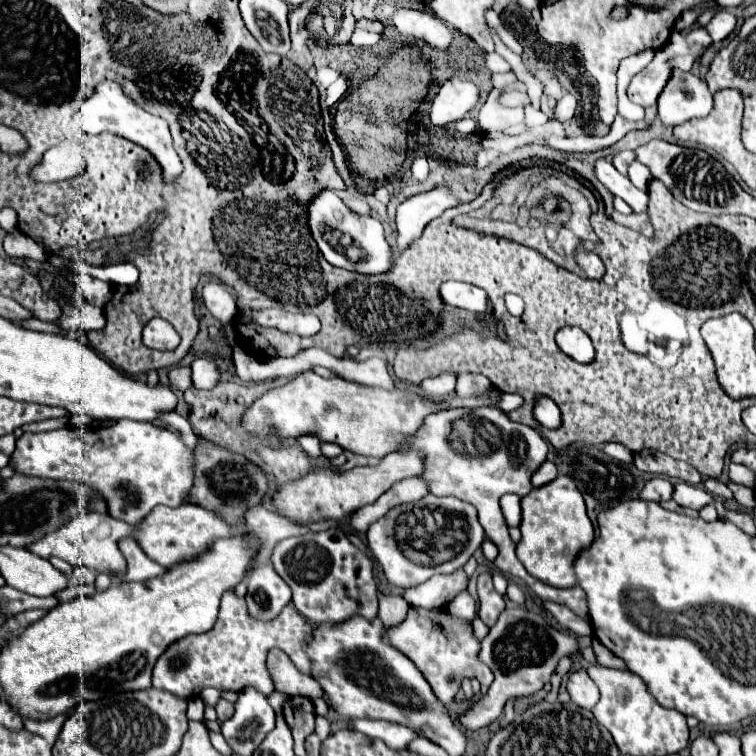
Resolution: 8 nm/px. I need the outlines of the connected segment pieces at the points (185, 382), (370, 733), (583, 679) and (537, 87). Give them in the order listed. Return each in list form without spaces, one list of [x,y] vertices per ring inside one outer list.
[[[174,367],[168,377],[170,377],[170,385],[180,391],[192,387],[192,369],[190,367]]]
[[[354,719],[350,725],[352,731],[362,733],[370,739],[380,739],[384,741],[390,749],[404,749],[410,739],[416,739],[416,733],[412,729],[404,729],[402,725],[392,725],[388,721],[364,721],[364,719]]]
[[[580,669],[580,671],[574,671],[568,679],[568,693],[572,697],[572,701],[578,705],[578,707],[584,707],[584,709],[592,709],[596,703],[598,703],[598,689],[594,685],[594,681],[588,677],[586,669]]]
[[[492,29],[492,35],[494,35],[494,43],[496,43],[496,51],[512,65],[516,77],[523,82],[527,87],[527,93],[532,101],[532,104],[539,108],[540,98],[544,92],[544,87],[542,83],[532,74],[530,74],[524,63],[522,63],[521,57],[518,57],[516,53],[512,53],[510,49],[506,49],[498,37],[498,33]]]

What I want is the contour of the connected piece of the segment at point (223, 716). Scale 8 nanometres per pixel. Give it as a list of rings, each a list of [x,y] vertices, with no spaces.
[[[220,699],[220,701],[216,703],[216,711],[218,711],[218,719],[220,719],[220,721],[226,721],[226,719],[230,719],[230,717],[234,715],[234,705],[228,703],[226,699]]]

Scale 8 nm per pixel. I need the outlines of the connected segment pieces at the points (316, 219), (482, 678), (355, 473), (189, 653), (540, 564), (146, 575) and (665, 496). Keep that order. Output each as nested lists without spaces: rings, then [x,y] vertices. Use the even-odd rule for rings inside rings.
[[[322,191],[310,203],[308,221],[310,221],[308,225],[312,229],[312,237],[316,239],[324,259],[330,265],[342,267],[346,271],[356,271],[362,275],[380,275],[392,269],[390,245],[384,237],[382,223],[374,217],[362,217],[354,213],[350,207],[344,205],[344,201],[334,191]]]
[[[410,607],[406,619],[400,625],[388,629],[388,639],[396,649],[404,651],[404,655],[424,673],[436,697],[446,705],[450,705],[456,699],[456,693],[462,687],[464,679],[472,681],[474,677],[482,687],[488,687],[493,682],[490,667],[478,659],[480,641],[474,637],[472,623],[454,617],[444,609]],[[432,655],[436,655],[436,659]]]
[[[420,451],[388,453],[378,467],[354,467],[346,473],[334,469],[314,469],[312,473],[308,473],[308,477],[282,485],[278,493],[272,495],[272,501],[278,513],[294,523],[312,523],[320,519],[344,521],[346,515],[354,513],[364,505],[374,503],[394,483],[408,477],[420,477],[422,473],[424,473],[424,453]]]
[[[228,591],[222,597],[218,619],[208,633],[184,637],[162,653],[154,667],[152,685],[186,699],[198,695],[206,687],[240,693],[246,687],[255,686],[269,695],[274,691],[274,683],[266,667],[268,651],[272,647],[282,649],[296,663],[297,668],[308,675],[308,659],[302,651],[302,641],[310,637],[310,633],[312,625],[294,609],[294,605],[286,605],[276,621],[252,621],[252,617],[248,617],[244,599],[238,599],[234,591]]]
[[[556,477],[554,481],[532,489],[522,497],[522,539],[518,541],[516,555],[526,567],[526,571],[552,587],[572,587],[576,585],[576,575],[572,563],[580,549],[592,543],[594,527],[586,515],[586,505],[582,493],[570,477]]]
[[[126,537],[122,541],[118,541],[118,547],[126,559],[126,571],[124,575],[120,575],[120,581],[146,581],[152,577],[160,577],[166,567],[156,565],[156,561],[148,561],[148,557],[144,557],[144,553],[140,553],[140,547],[136,545],[134,539]]]
[[[654,477],[640,491],[640,499],[644,499],[644,501],[656,501],[656,503],[670,501],[672,499],[672,489],[674,489],[674,485],[668,479]]]

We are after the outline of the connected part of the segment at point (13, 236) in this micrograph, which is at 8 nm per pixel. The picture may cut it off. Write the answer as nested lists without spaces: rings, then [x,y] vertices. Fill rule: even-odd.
[[[14,230],[6,235],[3,248],[10,257],[31,258],[41,262],[46,261],[49,257],[44,248],[19,230]]]

